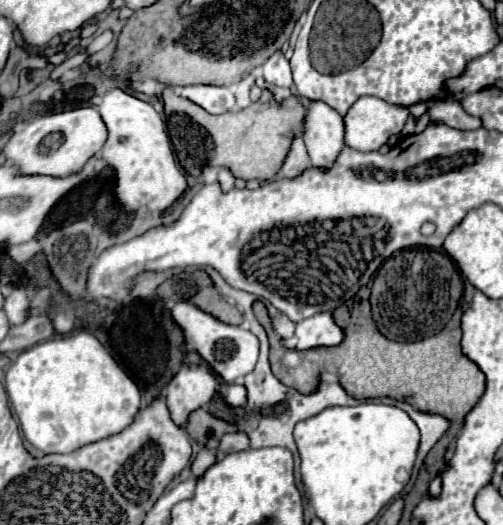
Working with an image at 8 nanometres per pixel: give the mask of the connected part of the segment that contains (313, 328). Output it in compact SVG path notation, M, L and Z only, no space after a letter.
M331 311L315 313L309 319L303 319L297 323L297 345L295 349L305 351L313 347L335 347L343 343L343 329L333 321Z

